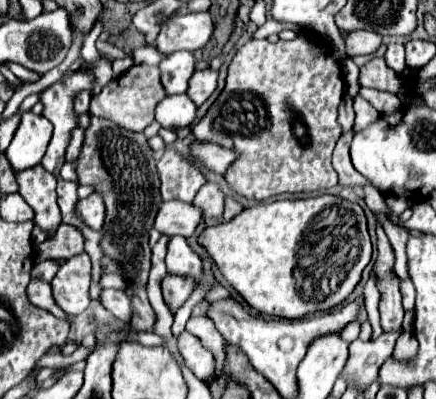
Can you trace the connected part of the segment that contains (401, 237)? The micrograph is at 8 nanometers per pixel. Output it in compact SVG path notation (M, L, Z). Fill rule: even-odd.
M375 213L375 219L381 227L385 227L385 235L393 247L395 253L395 273L399 279L409 277L407 275L407 261L405 261L405 243L411 237L409 229L405 229L403 225L397 225L391 221L391 217L387 213Z

